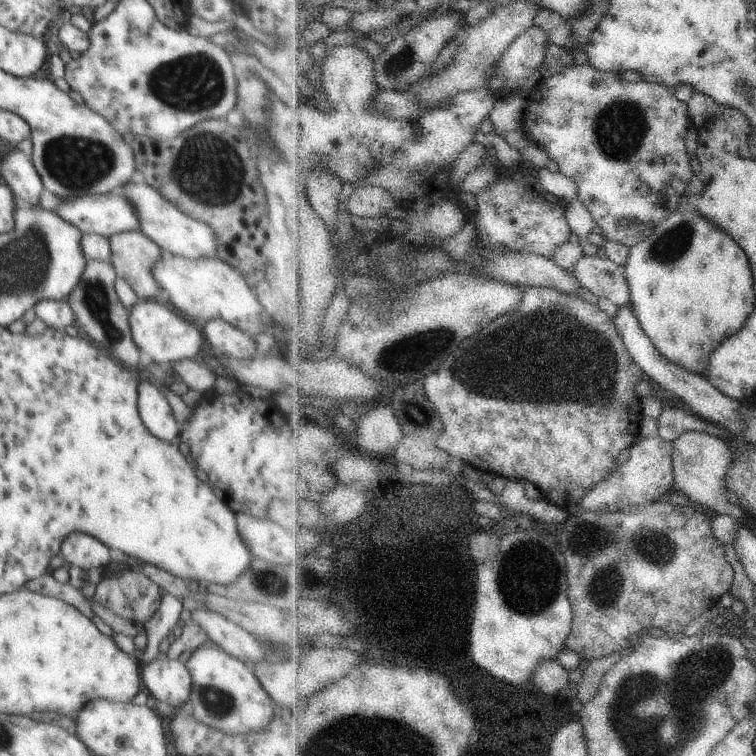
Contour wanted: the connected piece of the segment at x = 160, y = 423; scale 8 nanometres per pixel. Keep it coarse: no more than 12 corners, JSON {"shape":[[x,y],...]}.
{"shape":[[139,382],[139,414],[153,436],[181,442],[163,389]]}

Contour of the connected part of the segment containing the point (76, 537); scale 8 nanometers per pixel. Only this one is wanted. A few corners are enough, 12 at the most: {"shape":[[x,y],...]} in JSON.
{"shape":[[82,532],[66,536],[62,556],[71,566],[106,567],[106,544]]}

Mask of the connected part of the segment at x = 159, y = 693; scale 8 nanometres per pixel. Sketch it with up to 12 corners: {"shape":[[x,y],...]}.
{"shape":[[164,655],[142,665],[151,702],[180,706],[193,694],[189,668]]}

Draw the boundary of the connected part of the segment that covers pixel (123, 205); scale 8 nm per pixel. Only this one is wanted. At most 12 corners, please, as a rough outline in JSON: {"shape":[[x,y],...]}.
{"shape":[[124,193],[60,201],[54,210],[83,234],[141,230]]}

